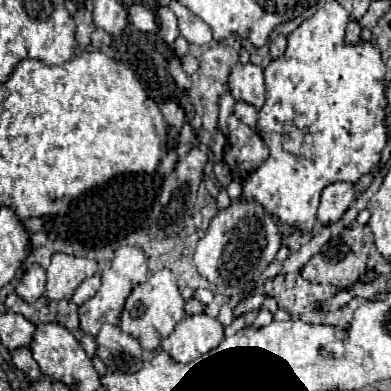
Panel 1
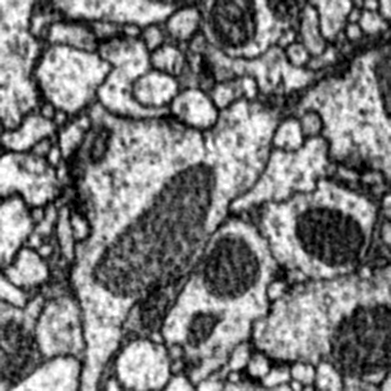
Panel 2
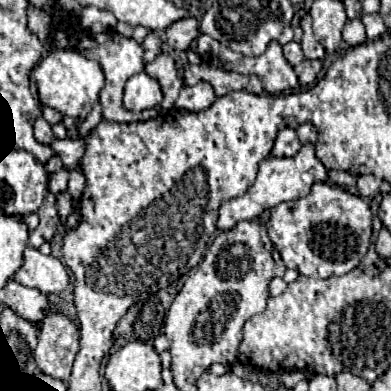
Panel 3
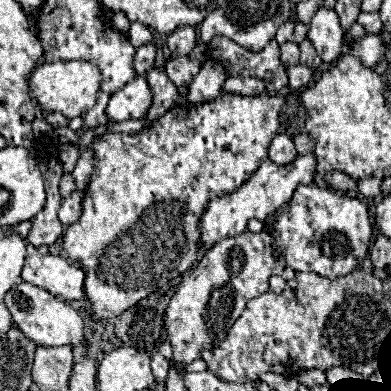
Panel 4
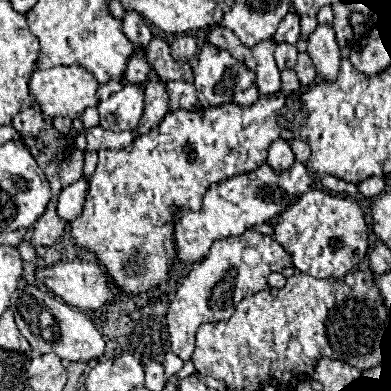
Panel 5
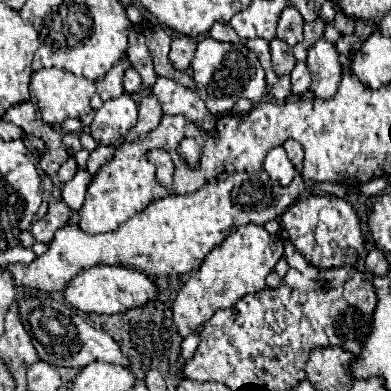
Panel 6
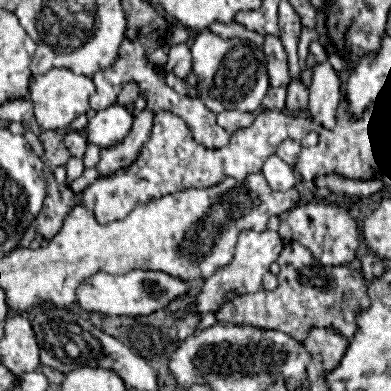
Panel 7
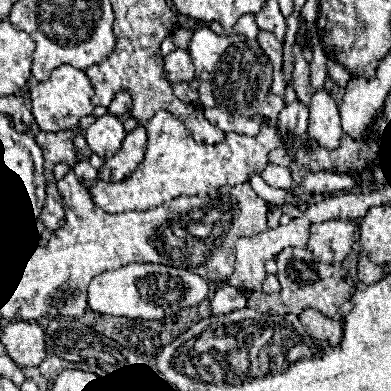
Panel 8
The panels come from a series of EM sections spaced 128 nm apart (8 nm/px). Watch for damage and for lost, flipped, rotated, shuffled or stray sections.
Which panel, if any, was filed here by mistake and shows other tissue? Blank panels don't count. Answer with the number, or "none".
1

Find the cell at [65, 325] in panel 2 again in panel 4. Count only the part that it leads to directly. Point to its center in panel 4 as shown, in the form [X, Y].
[52, 368]

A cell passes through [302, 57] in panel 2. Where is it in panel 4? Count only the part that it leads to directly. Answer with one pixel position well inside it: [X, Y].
[289, 52]

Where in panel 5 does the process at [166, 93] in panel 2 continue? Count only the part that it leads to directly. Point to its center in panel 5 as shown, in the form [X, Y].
[122, 112]

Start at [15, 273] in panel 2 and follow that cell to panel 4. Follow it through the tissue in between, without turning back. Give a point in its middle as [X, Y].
[48, 272]

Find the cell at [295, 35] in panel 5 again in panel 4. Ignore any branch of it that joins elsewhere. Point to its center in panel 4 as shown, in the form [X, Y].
[285, 33]

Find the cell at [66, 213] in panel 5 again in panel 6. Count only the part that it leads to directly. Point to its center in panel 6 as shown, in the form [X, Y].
[74, 191]

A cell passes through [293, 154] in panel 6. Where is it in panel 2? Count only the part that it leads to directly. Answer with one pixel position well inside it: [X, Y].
[312, 123]

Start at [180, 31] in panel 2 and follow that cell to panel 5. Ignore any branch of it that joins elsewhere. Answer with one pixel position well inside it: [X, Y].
[183, 49]

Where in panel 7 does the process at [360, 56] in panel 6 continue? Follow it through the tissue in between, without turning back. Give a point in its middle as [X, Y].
[374, 74]

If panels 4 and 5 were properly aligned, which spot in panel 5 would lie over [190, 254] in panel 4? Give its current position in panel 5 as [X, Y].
[190, 254]

